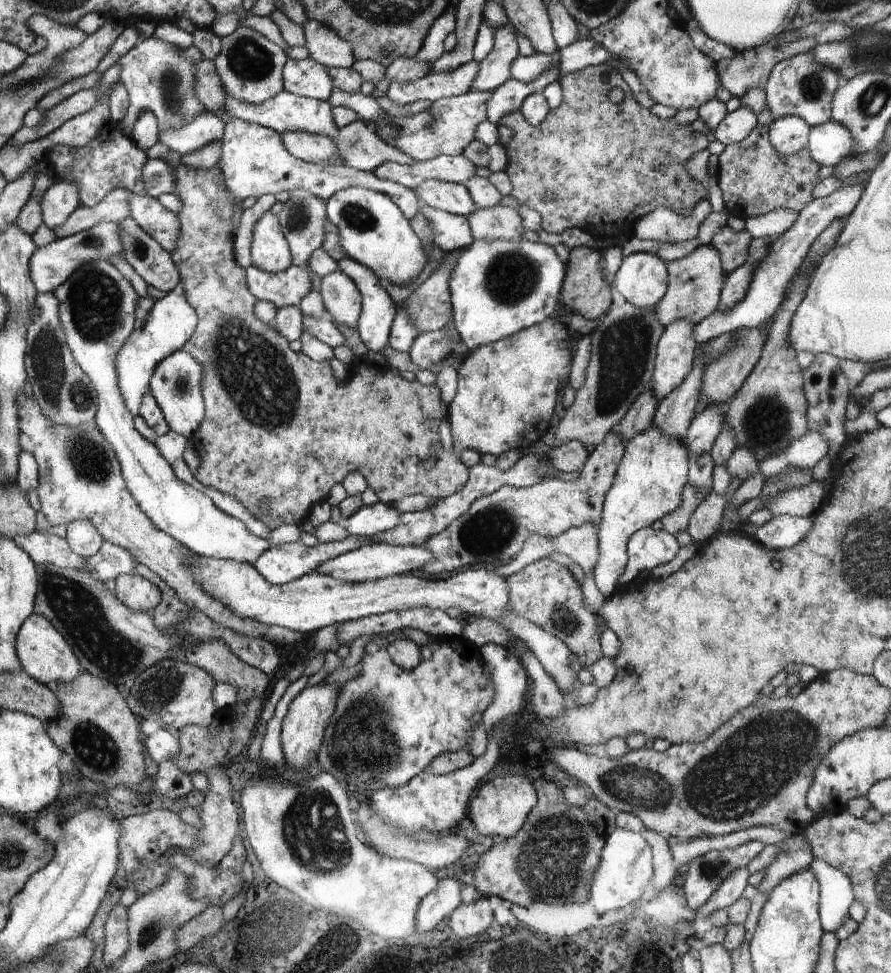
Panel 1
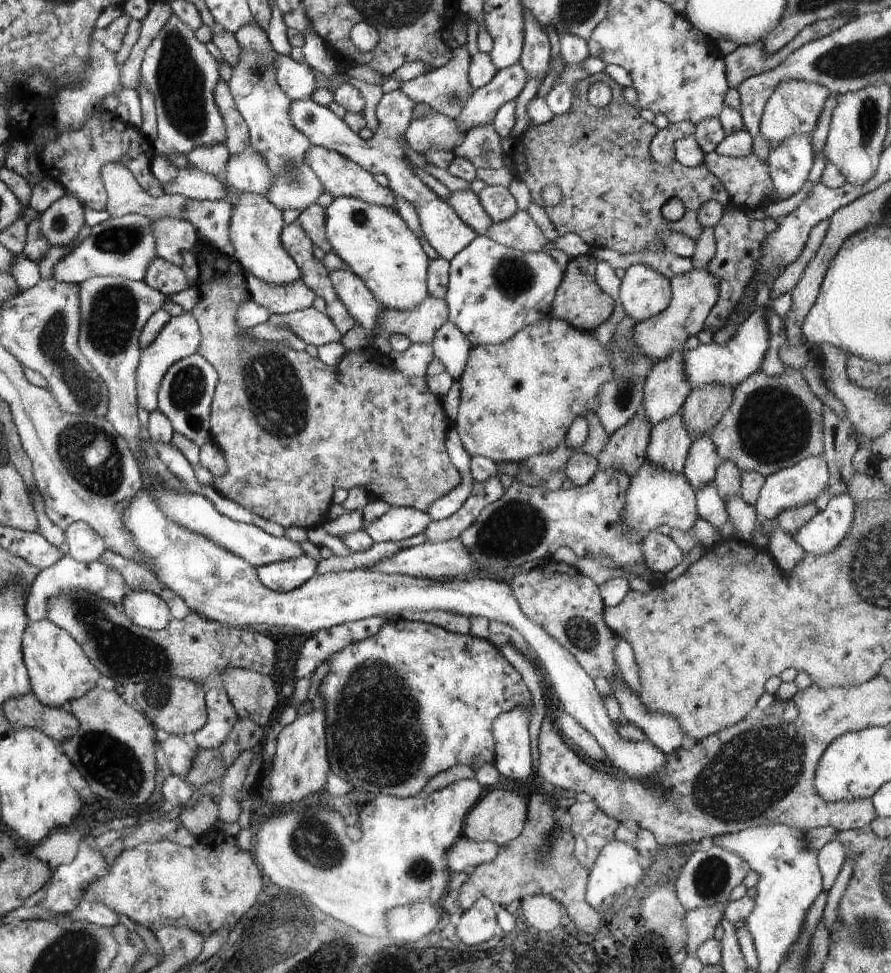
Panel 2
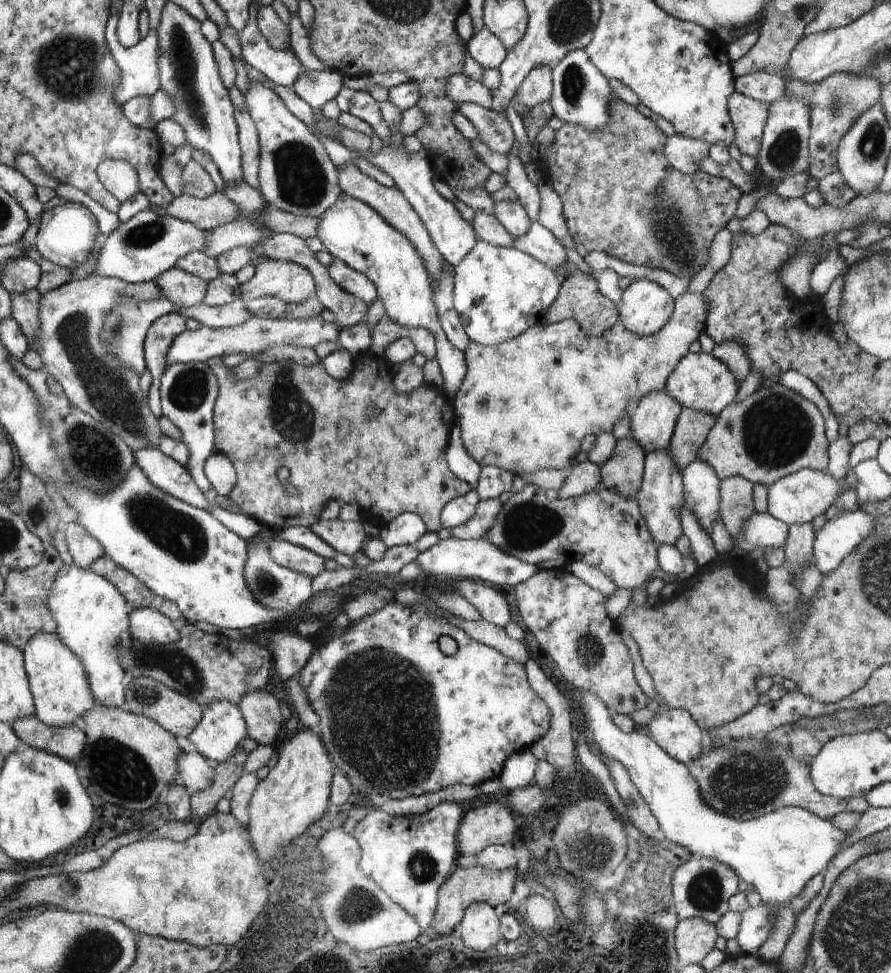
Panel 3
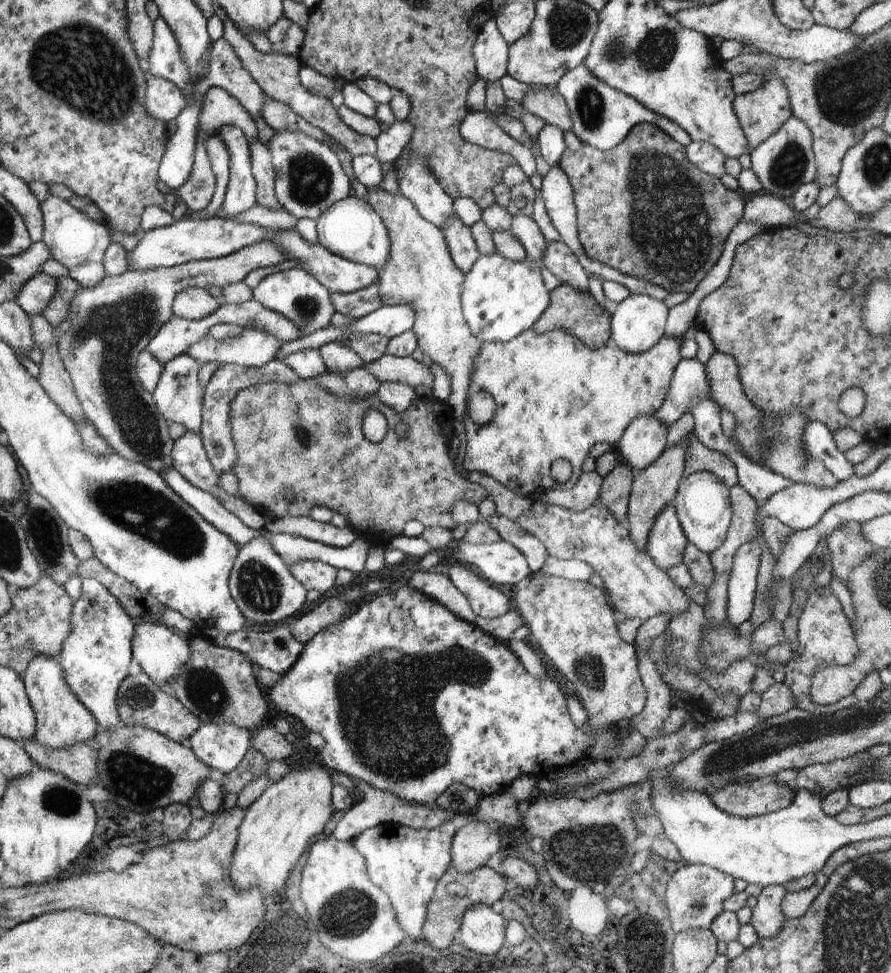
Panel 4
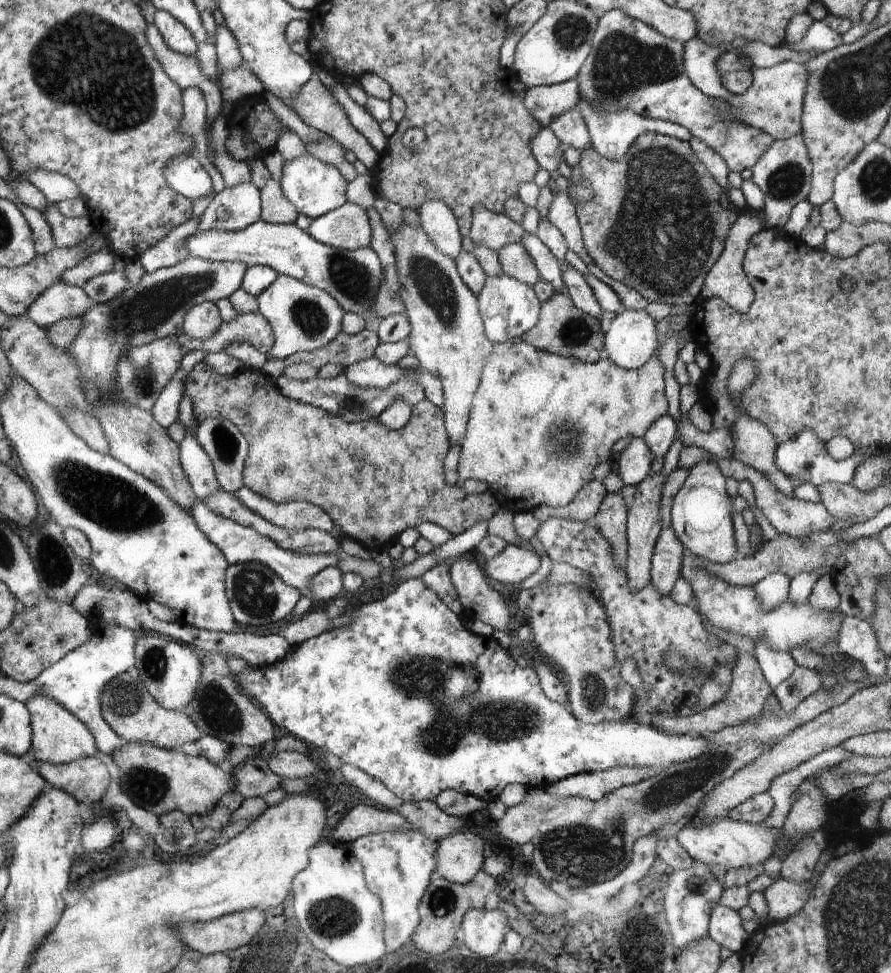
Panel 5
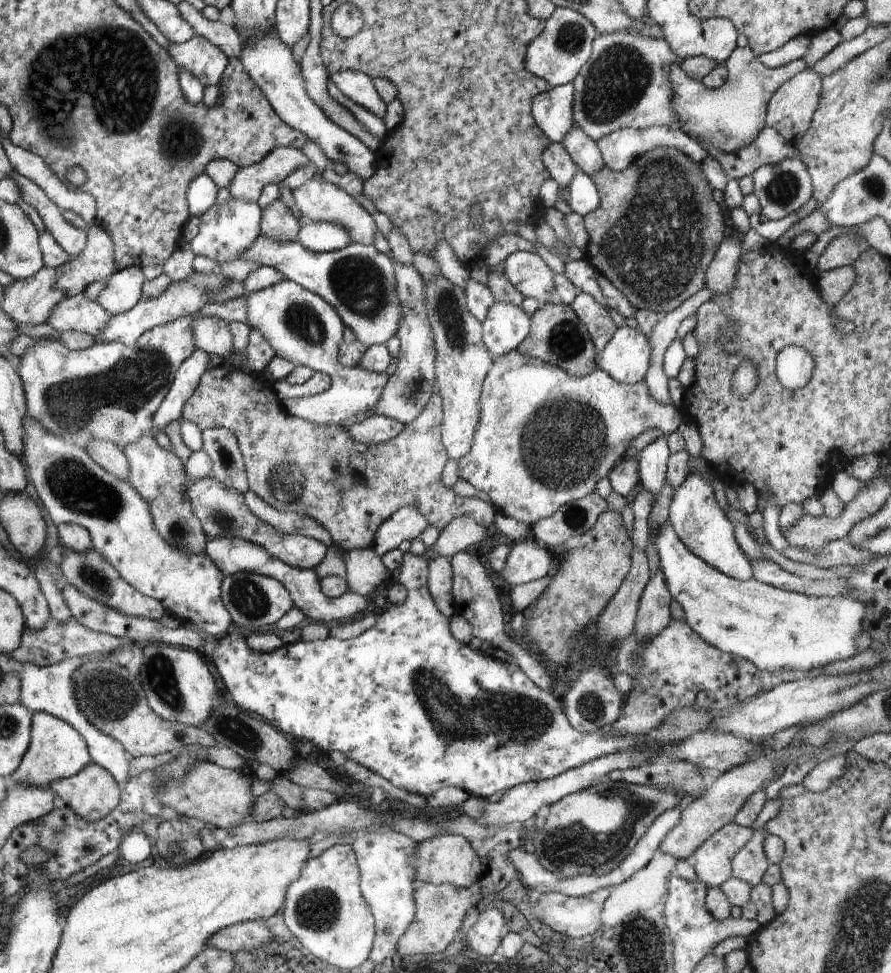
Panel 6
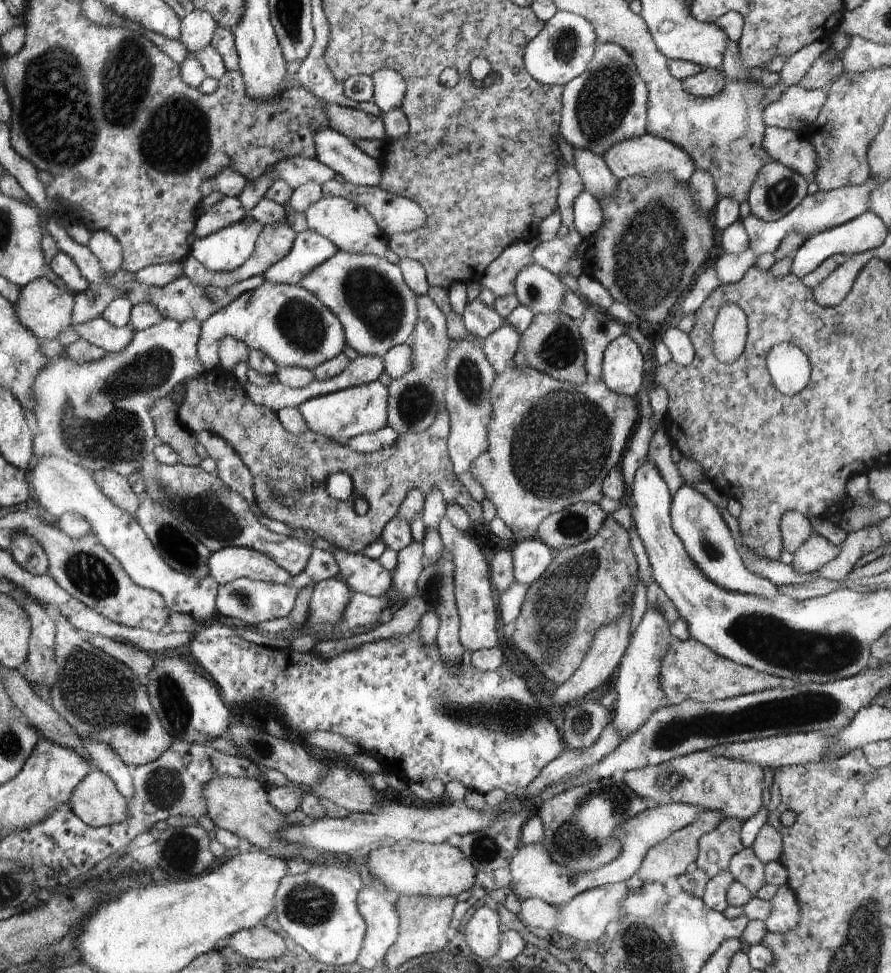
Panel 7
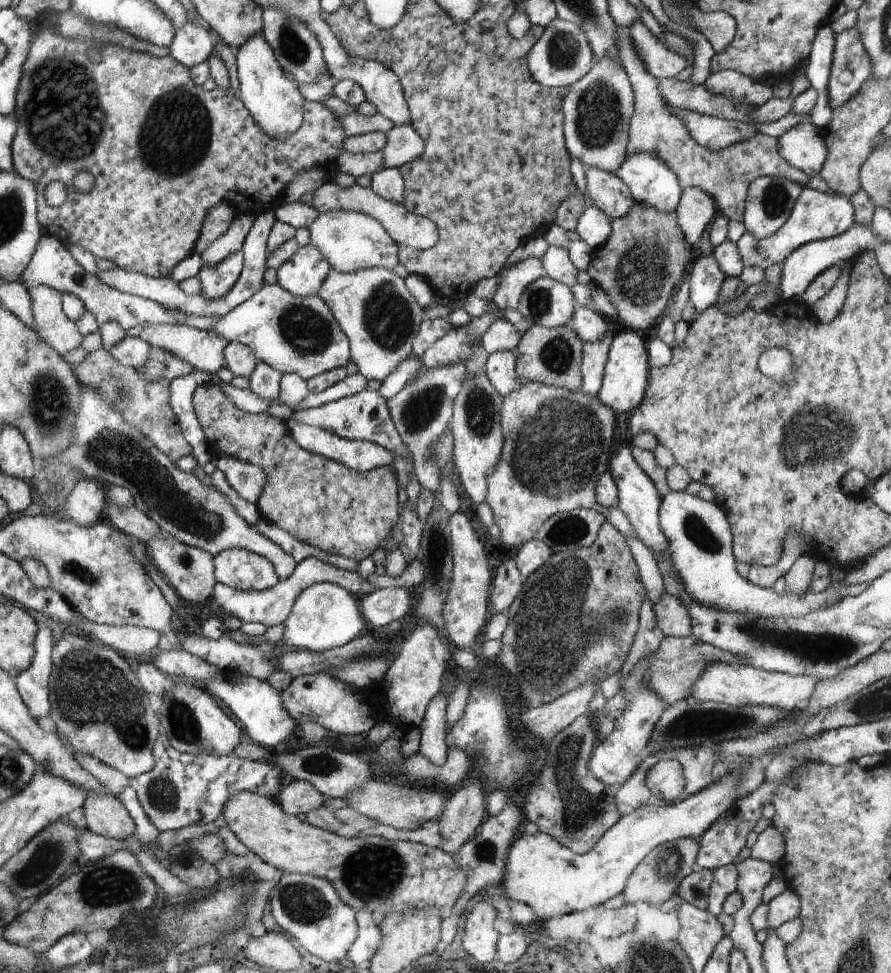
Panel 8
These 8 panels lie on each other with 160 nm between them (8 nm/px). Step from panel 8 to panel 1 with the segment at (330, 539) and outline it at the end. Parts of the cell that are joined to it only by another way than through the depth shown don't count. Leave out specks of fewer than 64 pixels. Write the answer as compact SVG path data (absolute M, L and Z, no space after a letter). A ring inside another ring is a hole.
M172 151L164 158L166 162L173 168L173 173L176 177L176 190L174 194L180 197L183 207L177 214L179 225L181 226L181 237L178 239L178 246L171 254L174 264L180 270L180 276L184 280L185 295L188 304L195 310L197 314L197 327L194 334L189 338L189 341L184 345L183 350L190 356L193 356L203 367L204 376L201 384L201 393L205 404L205 415L199 429L191 436L190 441L196 447L197 453L201 458L200 466L194 471L194 476L204 486L212 487L225 495L230 495L242 506L249 510L258 520L265 522L271 529L278 528L282 524L295 524L299 526L309 516L310 509L314 503L326 500L330 488L334 484L340 484L348 472L358 470L366 479L374 492L379 496L382 503L391 504L399 501L401 498L414 495L426 495L427 497L444 498L452 496L460 492L469 479L469 468L460 460L456 452L449 453L442 447L440 443L440 433L438 426L442 418L447 418L447 406L439 396L439 388L437 385L423 385L419 381L407 381L404 379L398 369L382 368L374 363L362 361L354 364L351 376L345 381L340 382L334 375L330 361L318 362L306 356L302 351L294 352L289 345L289 342L284 338L274 327L262 322L256 318L254 314L254 305L257 303L257 298L250 292L246 286L246 271L243 269L234 258L233 242L235 235L232 233L232 210L234 206L241 208L242 203L235 203L224 184L222 172L222 161L210 170L208 169L191 169L184 164L184 158L177 151ZM238 406L238 412L236 412ZM434 456L438 466L427 470L424 468L424 460ZM282 464L296 464L300 466L300 482L294 486L294 490L284 490L278 484L272 484L270 476L274 474L274 470L278 470ZM263 503L268 506L265 511L261 511L259 505Z

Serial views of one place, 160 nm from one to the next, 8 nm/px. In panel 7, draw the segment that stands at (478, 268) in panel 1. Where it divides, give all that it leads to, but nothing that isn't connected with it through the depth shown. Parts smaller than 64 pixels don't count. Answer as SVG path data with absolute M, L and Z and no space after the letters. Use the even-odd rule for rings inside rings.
M506 322L485 338L482 348L497 375L501 375L513 365L513 358L520 341L521 335Z

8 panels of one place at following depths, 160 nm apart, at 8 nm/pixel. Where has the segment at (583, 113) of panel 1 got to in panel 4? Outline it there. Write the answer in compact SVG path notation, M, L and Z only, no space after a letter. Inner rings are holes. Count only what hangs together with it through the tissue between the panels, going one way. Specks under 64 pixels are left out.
M643 122L634 126L627 137L613 149L601 151L581 142L577 151L566 149L559 162L560 168L566 173L573 188L573 197L577 210L577 232L586 254L595 261L607 264L609 267L652 284L665 288L669 293L692 294L712 270L716 261L721 257L724 243L730 231L741 221L745 202L737 191L727 189L720 179L696 168L687 157L687 150L674 138L669 137L663 130L653 124Z

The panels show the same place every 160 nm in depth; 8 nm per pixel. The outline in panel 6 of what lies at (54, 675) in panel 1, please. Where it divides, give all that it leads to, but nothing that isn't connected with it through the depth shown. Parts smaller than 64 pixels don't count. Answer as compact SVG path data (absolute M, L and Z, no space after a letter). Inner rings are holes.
M33 713L31 726L31 743L22 757L20 766L7 779L8 784L49 788L52 781L67 779L78 774L91 763L85 740L62 719L48 713Z

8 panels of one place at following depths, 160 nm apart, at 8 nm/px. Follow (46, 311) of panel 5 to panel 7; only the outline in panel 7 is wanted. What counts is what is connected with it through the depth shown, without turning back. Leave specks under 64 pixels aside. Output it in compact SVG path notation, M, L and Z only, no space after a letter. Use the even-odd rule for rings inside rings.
M103 316L81 325L72 322L70 329L76 330L86 342L102 348L107 353L119 353L126 350L135 335L135 331L131 328L112 326Z

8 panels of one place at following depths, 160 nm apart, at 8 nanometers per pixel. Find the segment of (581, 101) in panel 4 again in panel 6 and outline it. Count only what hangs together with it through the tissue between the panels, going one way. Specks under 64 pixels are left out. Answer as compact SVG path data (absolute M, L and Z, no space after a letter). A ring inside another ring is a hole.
M650 126L650 128L636 129L636 128L620 128L616 132L610 132L606 136L602 136L600 140L596 140L598 149L600 150L602 160L605 166L608 166L612 171L622 172L626 170L636 158L654 150L654 148L674 148L682 154L686 154L690 160L702 164L702 160L706 158L707 152L692 136L682 132L682 130L674 129L668 126Z

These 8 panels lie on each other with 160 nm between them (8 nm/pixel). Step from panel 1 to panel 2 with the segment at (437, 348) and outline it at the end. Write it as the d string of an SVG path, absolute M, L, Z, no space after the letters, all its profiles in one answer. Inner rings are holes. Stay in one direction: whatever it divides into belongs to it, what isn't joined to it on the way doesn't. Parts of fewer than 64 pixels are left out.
M414 343L403 353L390 351L389 356L397 371L409 379L414 379L414 376L424 376L428 364L434 357L432 345L418 343Z

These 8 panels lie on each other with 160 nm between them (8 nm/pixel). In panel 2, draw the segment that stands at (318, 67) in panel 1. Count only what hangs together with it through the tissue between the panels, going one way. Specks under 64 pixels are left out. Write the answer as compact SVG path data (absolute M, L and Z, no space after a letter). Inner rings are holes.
M274 52L277 83L291 101L308 98L316 87L316 78L307 64L294 61L290 55Z

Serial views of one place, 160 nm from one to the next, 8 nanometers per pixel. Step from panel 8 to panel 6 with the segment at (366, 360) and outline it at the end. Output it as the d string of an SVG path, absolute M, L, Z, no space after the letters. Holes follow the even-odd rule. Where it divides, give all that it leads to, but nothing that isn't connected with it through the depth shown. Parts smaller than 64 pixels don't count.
M258 234L254 244L238 254L238 259L278 270L284 279L295 281L302 288L324 298L334 306L344 325L368 347L385 344L392 334L399 332L402 310L398 304L394 266L390 258L372 246L352 243L333 252L310 252L298 240L278 242L278 238Z

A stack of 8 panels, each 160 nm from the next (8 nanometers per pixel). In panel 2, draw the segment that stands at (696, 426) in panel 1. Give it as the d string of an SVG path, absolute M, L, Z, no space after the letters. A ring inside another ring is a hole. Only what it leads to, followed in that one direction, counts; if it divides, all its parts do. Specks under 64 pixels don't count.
M709 434L691 442L683 475L695 493L715 480L718 463L719 456Z

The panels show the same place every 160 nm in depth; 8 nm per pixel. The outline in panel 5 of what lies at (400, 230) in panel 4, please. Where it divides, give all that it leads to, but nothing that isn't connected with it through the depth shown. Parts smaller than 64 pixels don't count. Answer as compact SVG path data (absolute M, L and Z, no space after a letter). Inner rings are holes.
M404 220L401 221L399 230L394 233L389 232L389 235L397 258L399 298L403 302L405 314L411 324L408 336L409 348L412 354L416 354L420 367L440 379L444 397L443 419L450 446L453 444L460 446L467 431L467 424L470 422L471 402L481 381L484 365L493 351L493 342L486 336L477 296L474 296L474 293L462 282L454 260L438 252L422 228L413 229L404 224Z

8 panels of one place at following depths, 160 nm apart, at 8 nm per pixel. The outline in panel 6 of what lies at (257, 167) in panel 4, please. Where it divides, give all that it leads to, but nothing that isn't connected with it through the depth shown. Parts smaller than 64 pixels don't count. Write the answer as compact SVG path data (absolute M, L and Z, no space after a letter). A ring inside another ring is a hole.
M278 198L261 210L260 231L266 238L278 238L278 242L294 242L298 239L301 227L298 218L290 208Z

